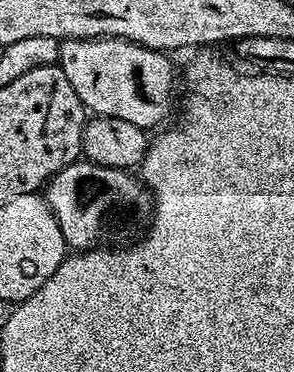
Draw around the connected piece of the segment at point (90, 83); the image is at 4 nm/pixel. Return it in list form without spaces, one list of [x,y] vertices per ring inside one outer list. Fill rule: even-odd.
[[[63,39],[61,40],[59,49],[58,49],[58,61],[57,66],[62,68],[62,72],[64,73],[64,77],[68,77],[68,82],[72,84],[72,89],[76,89],[76,97],[80,97],[80,101],[83,105],[85,105],[87,112],[93,113],[95,116],[106,116],[108,118],[119,118],[123,121],[130,121],[133,125],[140,126],[145,129],[152,129],[152,127],[157,128],[159,125],[157,123],[162,123],[166,119],[166,114],[170,111],[170,102],[174,99],[174,63],[169,54],[163,53],[161,51],[153,51],[152,49],[148,49],[144,45],[140,45],[139,43],[133,43],[132,41],[128,41],[127,39]]]

